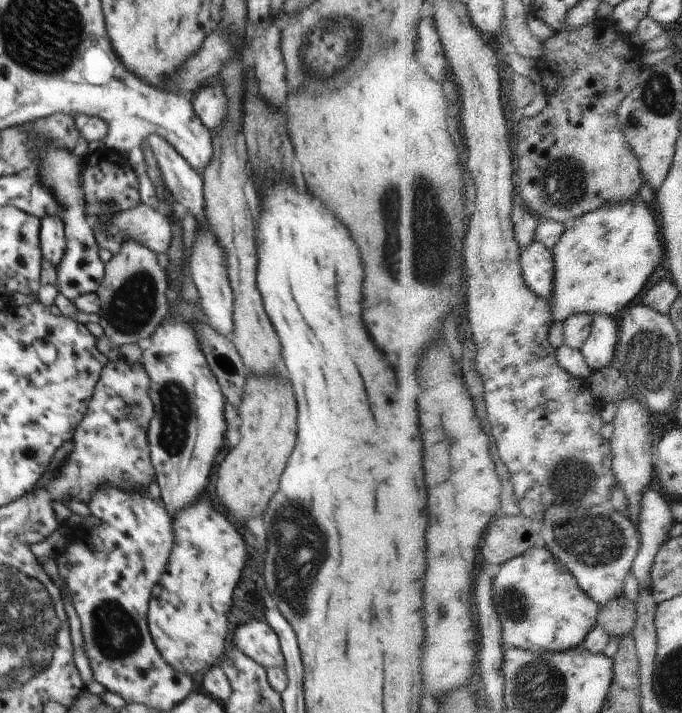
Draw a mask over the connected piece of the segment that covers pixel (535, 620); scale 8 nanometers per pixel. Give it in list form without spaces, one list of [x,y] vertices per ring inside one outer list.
[[[545,543],[503,564],[494,581],[495,605],[504,627],[505,642],[537,653],[563,653],[582,647],[598,626],[602,606],[580,586],[579,579]]]

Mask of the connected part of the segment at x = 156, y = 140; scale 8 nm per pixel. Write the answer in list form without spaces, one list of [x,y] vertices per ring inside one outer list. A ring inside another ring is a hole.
[[[152,133],[148,140],[163,183],[170,193],[175,192],[174,200],[190,210],[197,220],[197,230],[208,225],[201,172],[193,169],[167,138]]]

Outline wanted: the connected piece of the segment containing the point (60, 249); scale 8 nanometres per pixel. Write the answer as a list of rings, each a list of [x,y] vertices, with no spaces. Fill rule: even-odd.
[[[60,216],[44,217],[40,227],[40,248],[43,260],[51,262],[56,268],[63,260],[66,250],[64,223]]]

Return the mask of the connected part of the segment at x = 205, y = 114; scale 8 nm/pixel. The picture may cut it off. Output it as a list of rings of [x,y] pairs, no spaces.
[[[213,85],[198,89],[190,96],[194,112],[211,132],[219,129],[227,115],[228,98],[221,86]]]

